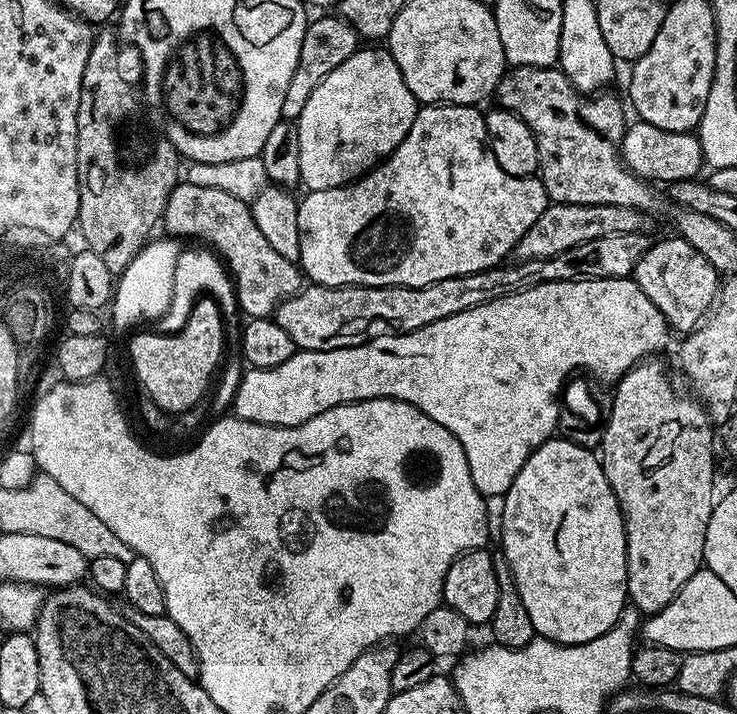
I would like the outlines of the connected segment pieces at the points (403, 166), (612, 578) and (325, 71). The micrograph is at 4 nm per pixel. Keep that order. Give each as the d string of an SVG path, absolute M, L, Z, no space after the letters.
M441 102L417 107L416 117L406 134L406 138L396 147L387 160L376 165L367 176L345 184L342 188L330 190L305 191L299 201L298 230L300 231L300 250L302 253L302 272L309 281L317 284L329 284L331 288L359 286L362 288L421 288L427 284L437 284L446 278L455 276L473 276L476 272L485 272L487 268L497 267L515 249L518 241L538 222L542 210L550 203L544 184L536 176L511 176L498 166L492 149L488 147L488 131L484 121L485 113L479 107L470 104Z
M553 438L548 440L538 450L526 458L522 470L514 478L510 490L502 498L504 509L500 512L500 540L502 551L505 554L506 562L509 563L509 570L512 572L512 581L516 586L517 593L521 596L522 604L533 623L533 630L537 637L545 640L552 640L556 644L585 644L610 630L620 621L622 610L629 603L628 595L628 546L630 543L629 533L624 523L624 513L620 511L620 503L616 500L614 490L604 473L604 467L600 464L599 455L592 448L583 448L576 444L571 438Z
M332 14L317 15L320 17L317 20L315 17L304 31L302 50L298 54L298 66L294 70L294 78L290 78L290 86L286 86L286 98L282 98L282 117L285 121L299 120L310 94L314 94L317 86L361 47L361 37L348 20L339 14L328 15Z

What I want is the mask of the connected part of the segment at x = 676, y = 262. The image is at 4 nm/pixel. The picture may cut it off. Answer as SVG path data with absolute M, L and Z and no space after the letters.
M678 235L672 240L660 240L642 256L635 267L632 278L636 281L646 298L658 306L660 313L667 320L669 329L687 334L693 328L699 328L704 317L708 315L718 296L718 274L714 266L698 252L690 242Z

